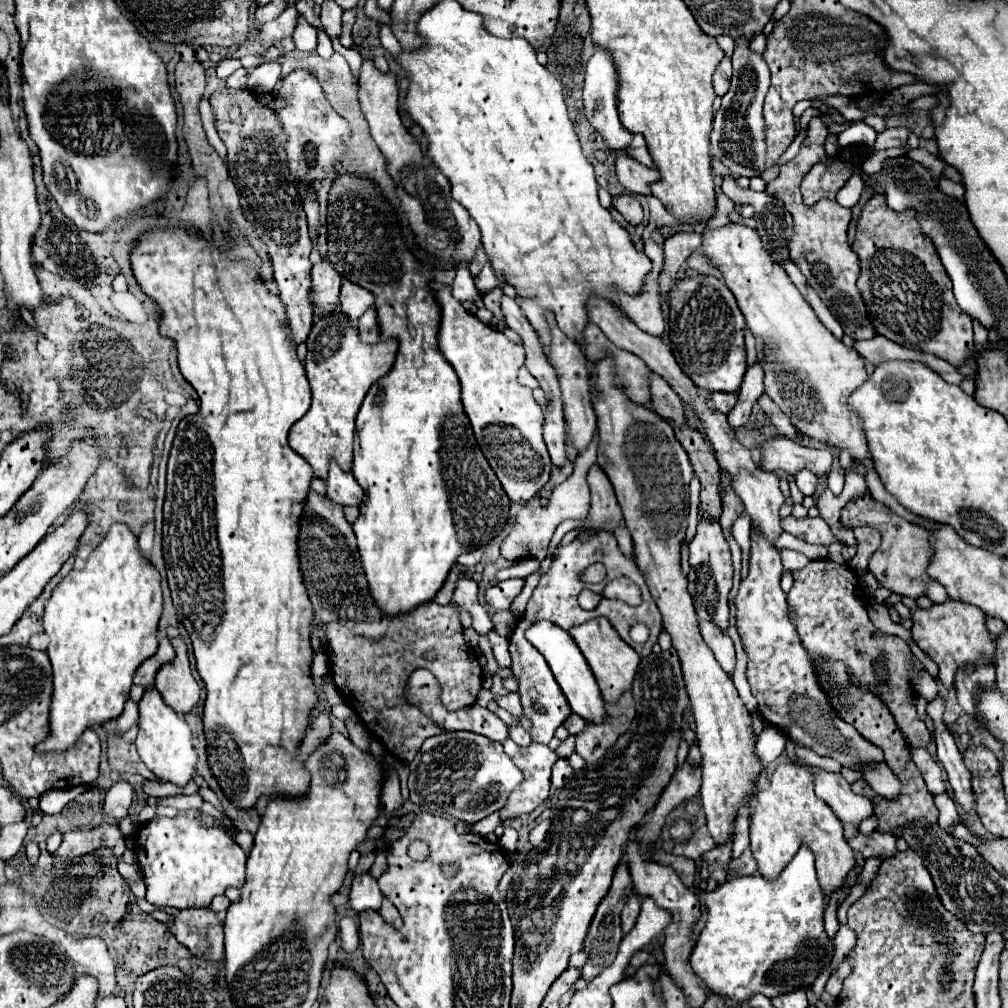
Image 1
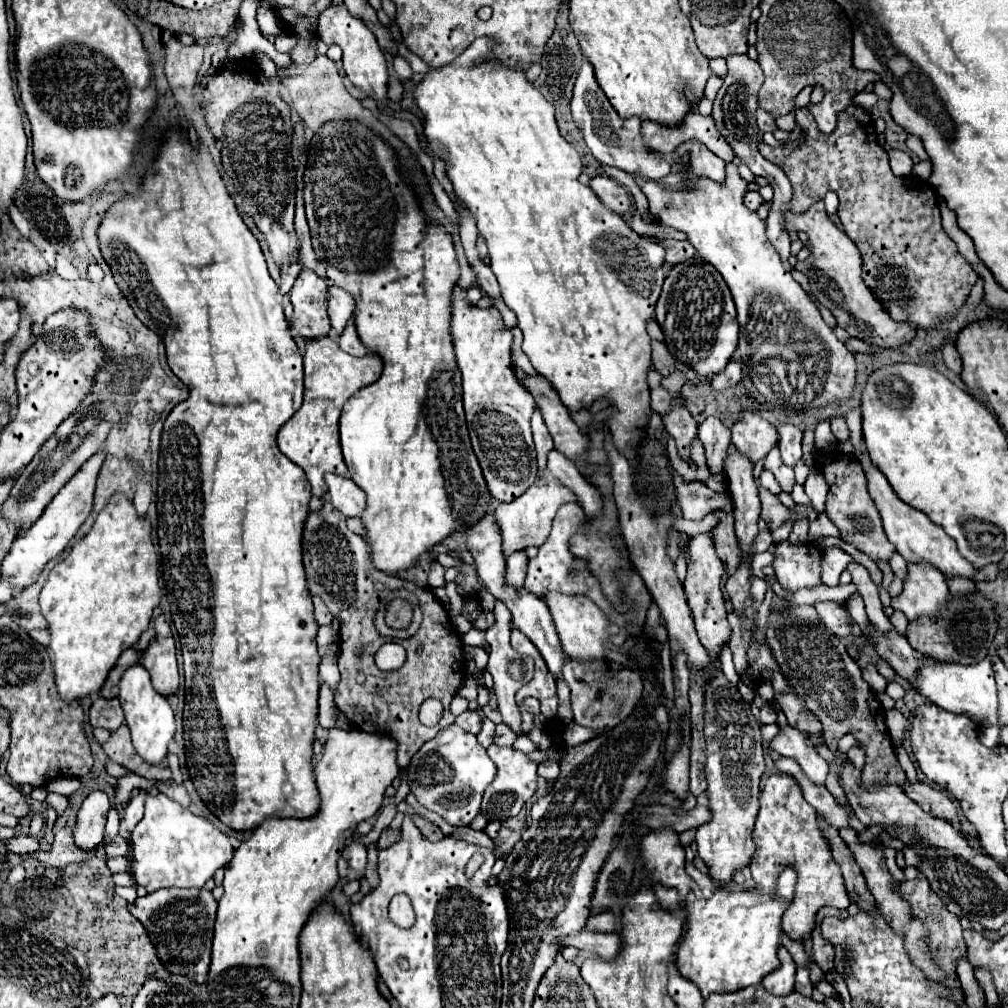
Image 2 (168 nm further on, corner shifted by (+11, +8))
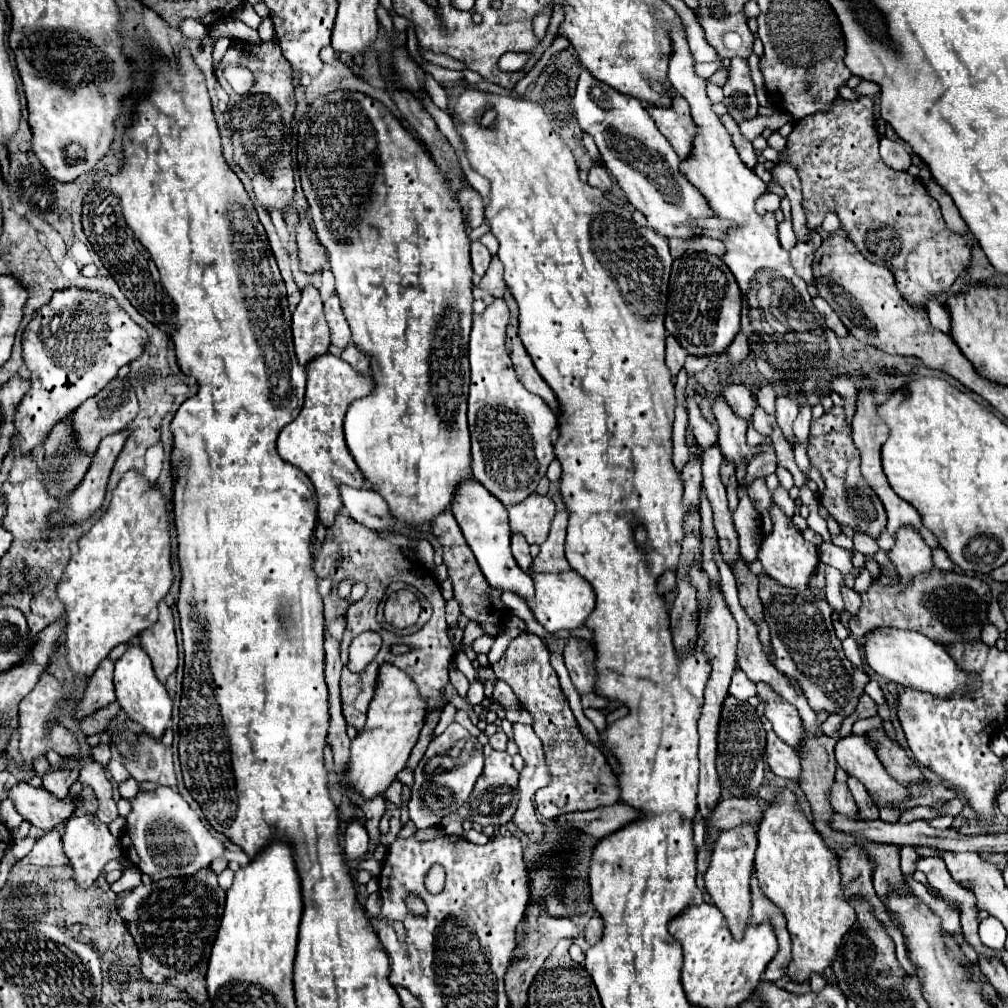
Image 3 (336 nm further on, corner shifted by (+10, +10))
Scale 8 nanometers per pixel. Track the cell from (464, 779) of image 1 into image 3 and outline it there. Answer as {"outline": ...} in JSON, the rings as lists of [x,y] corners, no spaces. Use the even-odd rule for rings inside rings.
{"outline":[[[450,723],[442,735],[434,737],[414,771],[412,795],[408,801],[410,821],[416,825],[416,829],[426,829],[432,825],[436,827],[446,815],[460,809],[470,797],[476,779],[482,775],[482,767],[482,745],[462,725]]]}

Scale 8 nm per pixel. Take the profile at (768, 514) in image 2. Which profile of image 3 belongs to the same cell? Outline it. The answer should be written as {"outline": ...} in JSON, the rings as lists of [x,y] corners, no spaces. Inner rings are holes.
{"outline":[[[754,479],[748,485],[748,495],[754,503],[754,509],[760,513],[760,521],[762,521],[762,533],[768,535],[772,531],[772,521],[770,521],[770,505],[772,505],[772,495],[766,489],[764,479]]]}

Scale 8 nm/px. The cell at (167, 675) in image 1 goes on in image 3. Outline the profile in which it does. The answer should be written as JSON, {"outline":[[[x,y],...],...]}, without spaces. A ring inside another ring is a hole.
{"outline":[[[160,601],[158,605],[160,619],[146,631],[142,631],[140,645],[150,655],[156,677],[166,683],[166,679],[176,671],[178,667],[178,647],[176,647],[176,635],[174,635],[174,617],[172,609]]]}

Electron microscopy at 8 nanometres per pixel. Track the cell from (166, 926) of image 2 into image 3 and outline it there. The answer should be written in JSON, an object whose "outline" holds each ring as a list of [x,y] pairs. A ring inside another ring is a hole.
{"outline":[[[202,869],[196,875],[170,877],[150,885],[138,885],[116,897],[116,911],[128,923],[130,935],[140,951],[142,973],[152,983],[172,981],[190,999],[202,1005],[206,993],[206,967],[216,939],[226,891],[218,885],[218,875],[212,869]]]}

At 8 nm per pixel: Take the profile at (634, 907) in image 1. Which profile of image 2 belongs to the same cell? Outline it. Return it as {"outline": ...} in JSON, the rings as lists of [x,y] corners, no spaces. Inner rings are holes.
{"outline":[[[607,911],[605,917],[589,917],[585,929],[595,931],[595,933],[611,933],[611,931],[615,931],[615,915],[611,911]]]}

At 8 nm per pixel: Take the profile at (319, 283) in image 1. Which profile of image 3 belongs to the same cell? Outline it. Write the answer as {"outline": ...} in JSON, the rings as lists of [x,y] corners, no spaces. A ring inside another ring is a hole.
{"outline":[[[312,285],[302,291],[302,301],[292,313],[292,335],[296,357],[304,367],[318,355],[328,353],[330,329],[324,319],[320,295]]]}

